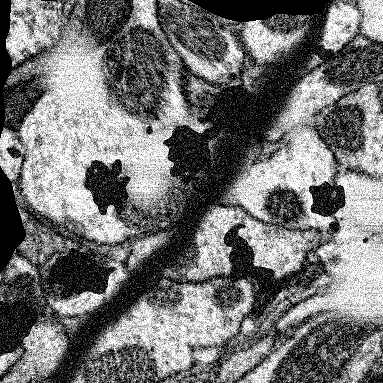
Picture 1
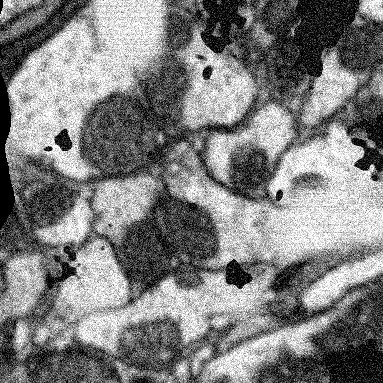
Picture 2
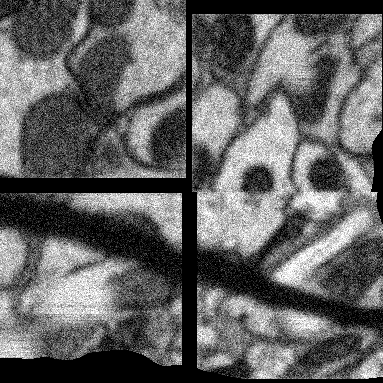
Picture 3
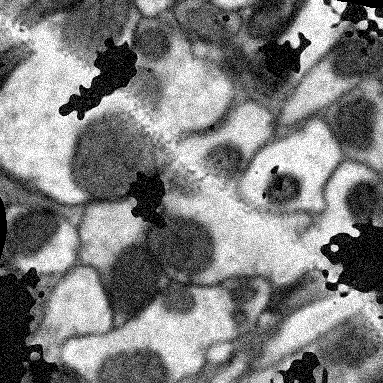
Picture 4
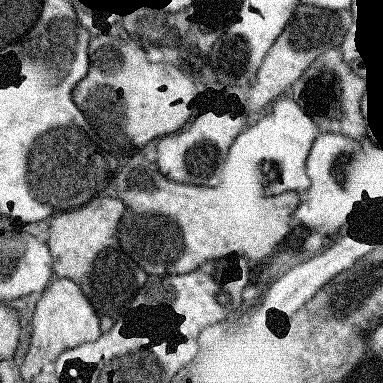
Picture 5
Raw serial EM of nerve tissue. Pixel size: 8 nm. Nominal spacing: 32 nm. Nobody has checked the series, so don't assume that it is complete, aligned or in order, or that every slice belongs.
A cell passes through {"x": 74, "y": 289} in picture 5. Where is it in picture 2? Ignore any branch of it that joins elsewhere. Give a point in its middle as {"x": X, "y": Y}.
{"x": 94, "y": 279}

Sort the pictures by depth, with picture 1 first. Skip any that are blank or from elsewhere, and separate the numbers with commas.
1, 2, 3, 4, 5

